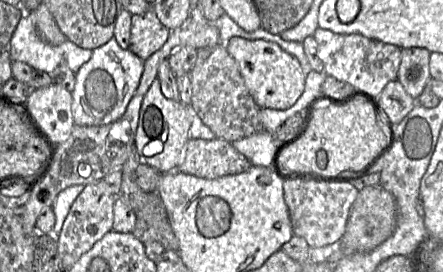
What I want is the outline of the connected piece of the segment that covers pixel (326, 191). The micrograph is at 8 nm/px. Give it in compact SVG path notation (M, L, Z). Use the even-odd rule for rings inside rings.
M287 180L283 184L283 196L293 234L305 239L310 248L320 248L342 238L358 190L351 183Z

